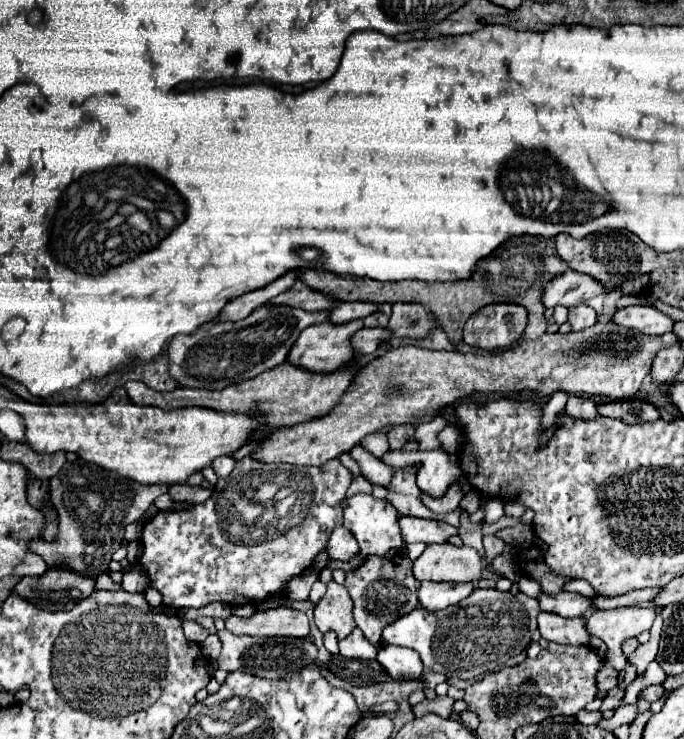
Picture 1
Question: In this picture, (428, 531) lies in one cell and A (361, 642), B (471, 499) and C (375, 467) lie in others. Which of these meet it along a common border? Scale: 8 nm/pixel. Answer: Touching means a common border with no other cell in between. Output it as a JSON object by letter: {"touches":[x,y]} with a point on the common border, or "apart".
{"A":"apart","B":"apart","C":"apart"}

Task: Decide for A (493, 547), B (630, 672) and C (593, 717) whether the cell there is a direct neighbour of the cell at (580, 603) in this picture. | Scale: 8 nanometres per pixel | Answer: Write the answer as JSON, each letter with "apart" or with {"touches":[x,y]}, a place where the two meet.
{"A":"apart","B":"apart","C":"apart"}

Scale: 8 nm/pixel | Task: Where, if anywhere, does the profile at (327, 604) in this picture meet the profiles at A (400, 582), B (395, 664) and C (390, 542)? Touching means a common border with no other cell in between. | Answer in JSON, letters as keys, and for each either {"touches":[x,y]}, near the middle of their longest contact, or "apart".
{"A":{"touches":[352,603]},"B":"apart","C":"apart"}

